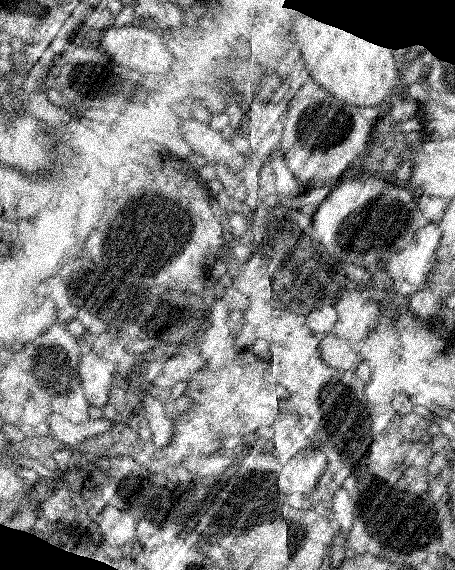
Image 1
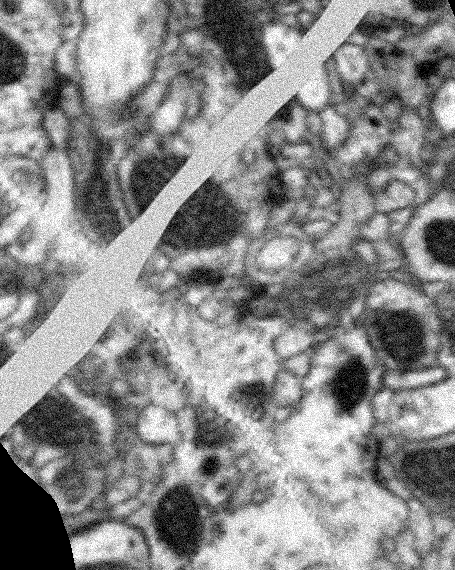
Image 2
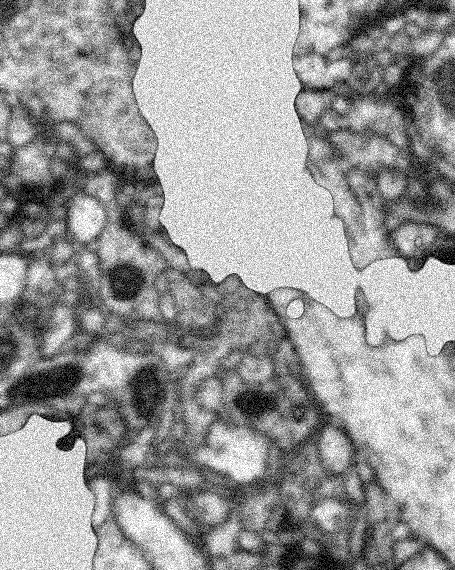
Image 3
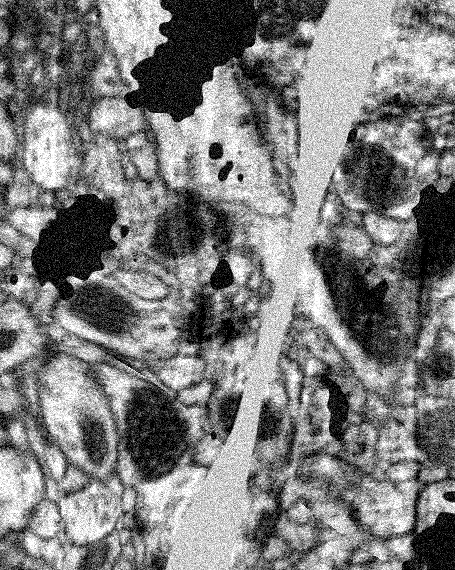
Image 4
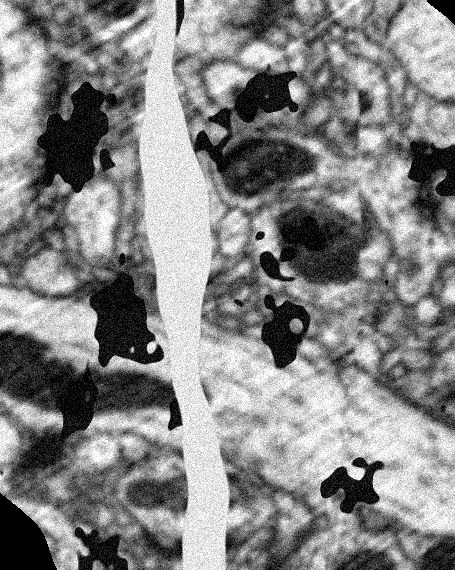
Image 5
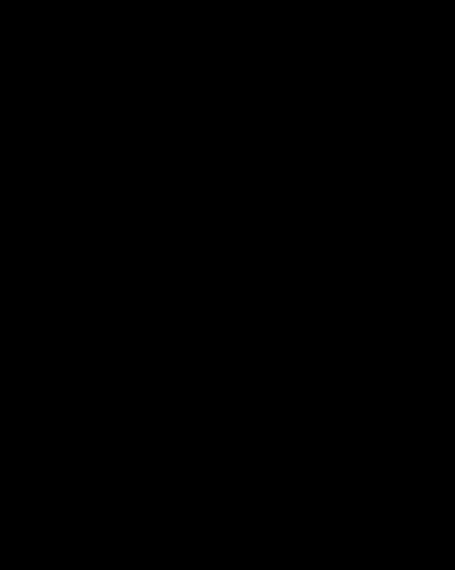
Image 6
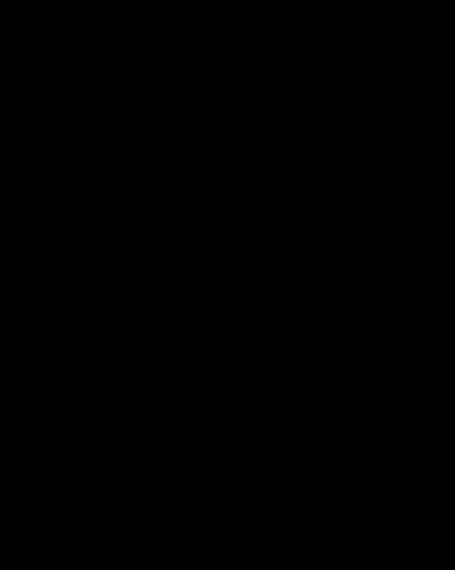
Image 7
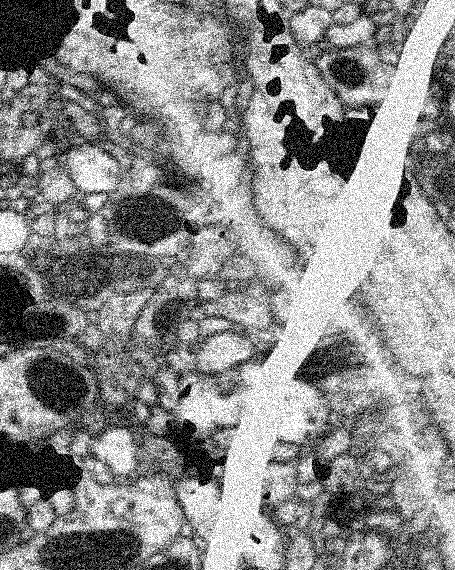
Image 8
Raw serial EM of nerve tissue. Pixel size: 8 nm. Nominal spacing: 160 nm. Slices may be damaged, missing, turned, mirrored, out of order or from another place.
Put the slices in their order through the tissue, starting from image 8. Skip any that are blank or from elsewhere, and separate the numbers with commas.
8, 3, 5, 4, 2, 1

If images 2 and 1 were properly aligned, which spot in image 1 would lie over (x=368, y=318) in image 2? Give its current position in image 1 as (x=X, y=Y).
(x=348, y=244)

